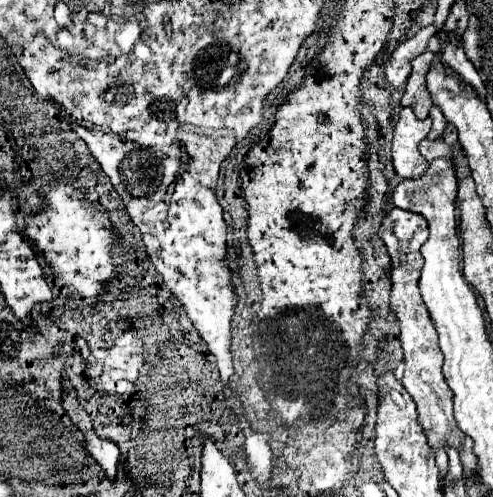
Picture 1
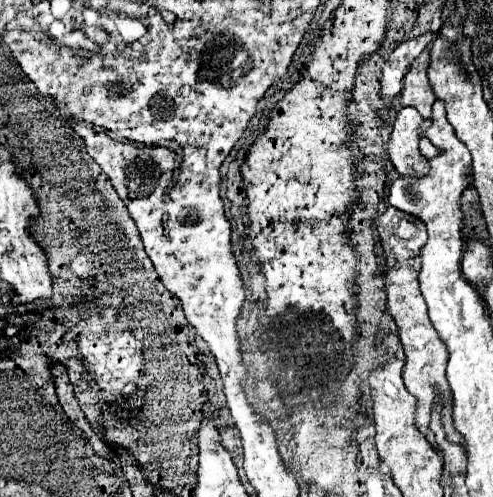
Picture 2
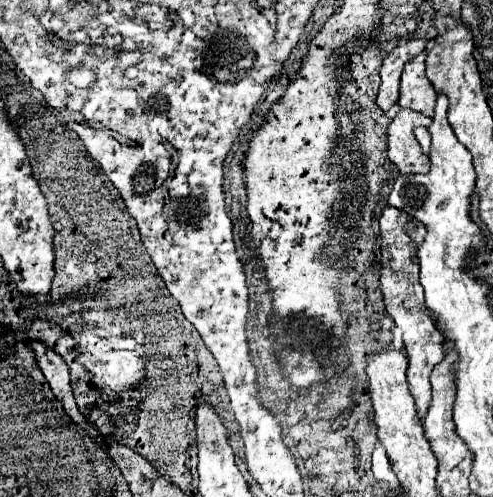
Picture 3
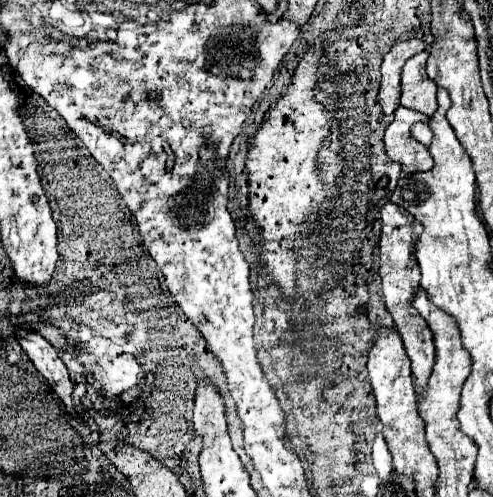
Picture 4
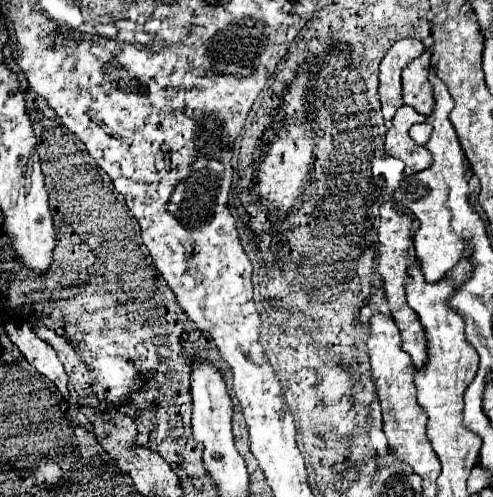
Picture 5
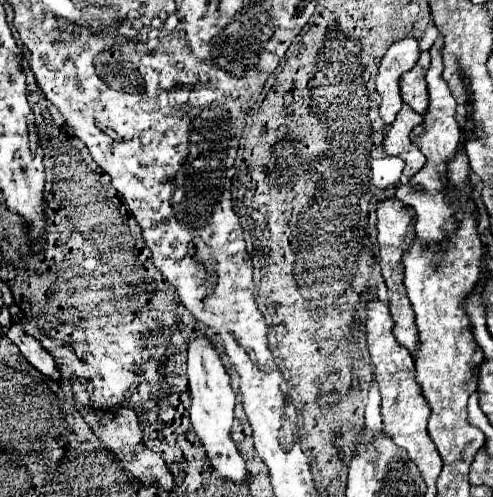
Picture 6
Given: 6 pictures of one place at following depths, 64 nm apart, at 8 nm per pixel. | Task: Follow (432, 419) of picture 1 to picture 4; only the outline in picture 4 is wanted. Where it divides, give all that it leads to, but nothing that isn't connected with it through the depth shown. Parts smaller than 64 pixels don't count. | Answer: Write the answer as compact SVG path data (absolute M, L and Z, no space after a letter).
M388 202L382 210L382 236L380 236L380 278L382 278L382 294L388 312L394 318L396 330L402 336L406 354L412 360L412 380L416 386L416 392L420 394L424 388L428 388L428 376L430 370L436 362L436 344L434 344L434 334L426 320L416 312L412 306L412 298L420 290L420 268L416 264L414 248L416 242L422 234L422 224L410 214L404 212L400 206Z

